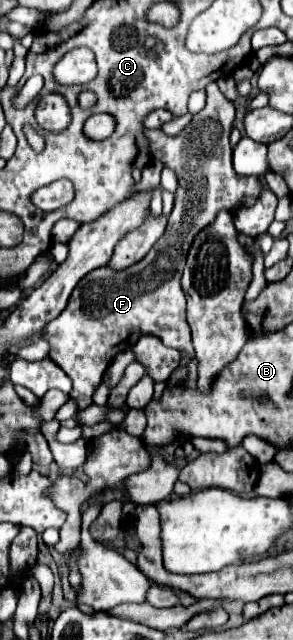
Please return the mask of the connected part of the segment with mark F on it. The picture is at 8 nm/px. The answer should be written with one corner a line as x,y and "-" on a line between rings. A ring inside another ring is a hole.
210,83
206,87
206,107
194,115
194,119
176,135
176,137
164,137
162,131
144,129
144,135
148,139
150,155
164,163
164,167
170,167
178,175
178,189
176,189
176,201
174,209
168,217
166,233
156,241
156,245
150,249
150,253
136,265
124,269
124,271
110,271
108,267
94,269
84,279
84,287
80,287
80,299
70,299
66,308
54,320
44,328
44,339
50,343
50,357
52,361
72,379
72,391
70,397
76,401
78,411
92,405
92,393
94,387
102,381
102,373
108,369
108,363
128,347
134,347
138,337
142,335
156,335
162,339
166,347
174,347
178,351
184,351
188,355
188,361
194,359
192,341
190,341
190,327
186,321
186,295
180,287
182,269
186,263
188,247
192,245
192,239
196,239
196,231
202,231
220,211
236,211
238,207
254,205
260,197
264,183
260,177
240,177
230,159
230,131
234,123
234,105
228,101
216,83
-
96,295
96,305
90,303
90,299

